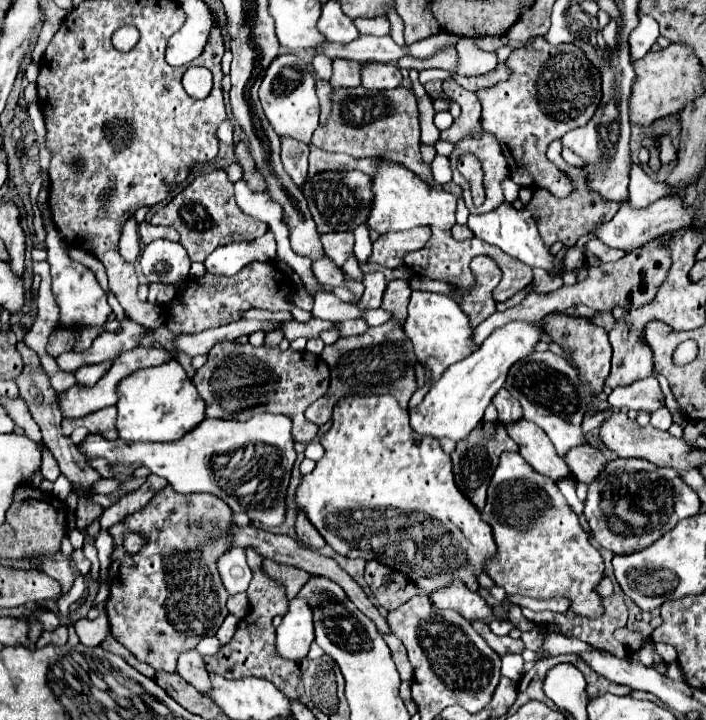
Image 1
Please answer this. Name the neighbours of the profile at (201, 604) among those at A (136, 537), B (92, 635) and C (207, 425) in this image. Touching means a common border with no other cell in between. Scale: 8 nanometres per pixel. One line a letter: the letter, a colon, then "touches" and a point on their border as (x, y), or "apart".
A: touches (140, 550)
B: touches (108, 622)
C: touches (202, 492)

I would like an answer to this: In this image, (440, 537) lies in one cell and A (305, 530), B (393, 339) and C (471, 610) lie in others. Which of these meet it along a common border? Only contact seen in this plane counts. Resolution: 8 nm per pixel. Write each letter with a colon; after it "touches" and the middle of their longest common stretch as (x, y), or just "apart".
A: touches (314, 527)
B: touches (368, 395)
C: touches (463, 582)

